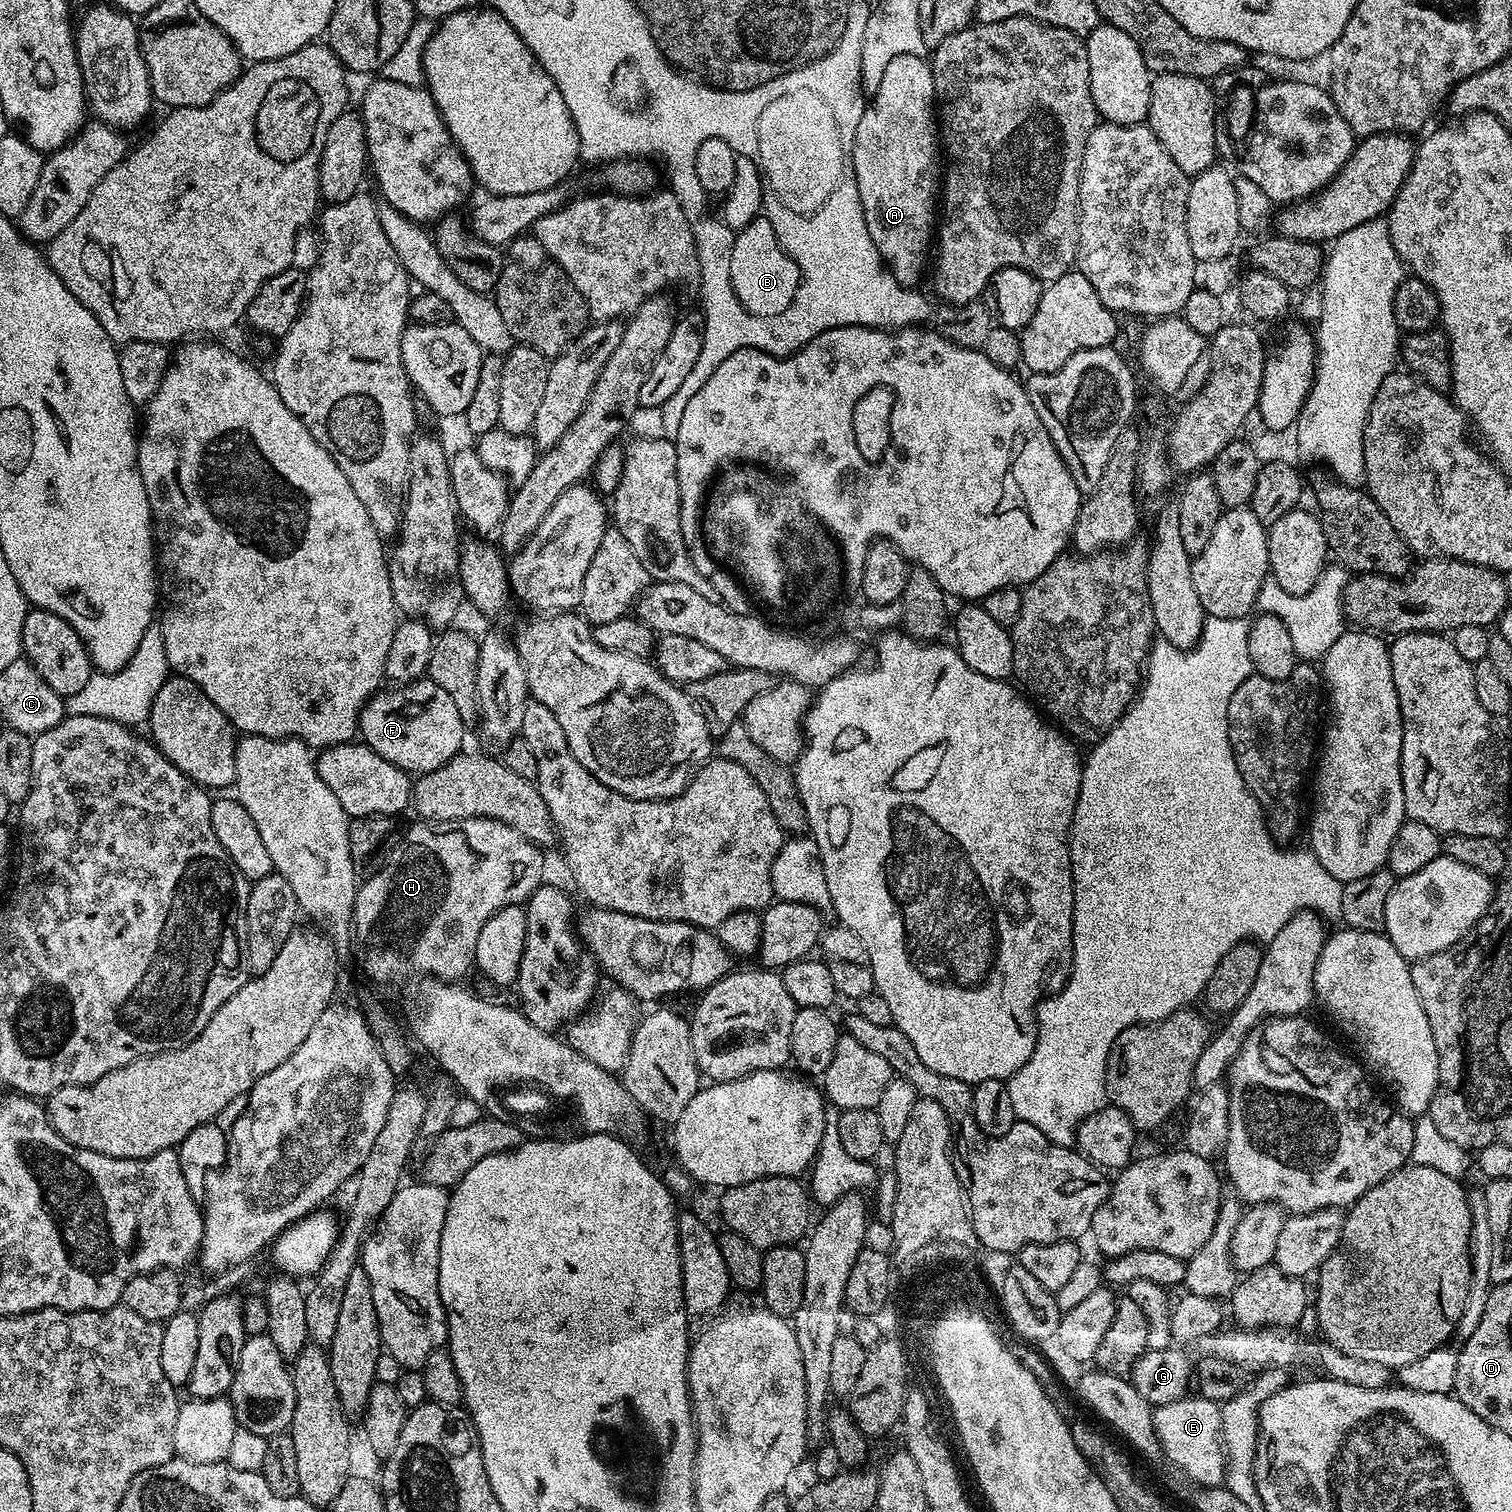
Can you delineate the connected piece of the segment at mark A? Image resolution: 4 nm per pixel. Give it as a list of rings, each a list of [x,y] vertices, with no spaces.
[[[901,54],[887,63],[883,71],[882,84],[876,93],[867,101],[862,122],[858,122],[858,134],[854,134],[854,178],[858,178],[858,198],[862,198],[862,210],[866,218],[866,230],[870,230],[870,238],[874,238],[874,246],[878,246],[878,254],[884,259],[888,269],[905,286],[919,285],[920,275],[924,272],[924,263],[929,263],[930,249],[934,244],[934,229],[938,224],[938,197],[942,192],[942,148],[938,143],[938,112],[934,107],[936,91],[932,77],[932,65],[923,55]]]

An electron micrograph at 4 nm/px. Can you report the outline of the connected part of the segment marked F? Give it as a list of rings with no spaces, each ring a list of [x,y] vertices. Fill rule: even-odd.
[[[421,678],[413,684],[386,688],[373,694],[360,712],[358,736],[374,754],[417,778],[438,770],[462,752],[466,725],[454,698],[442,686]]]

